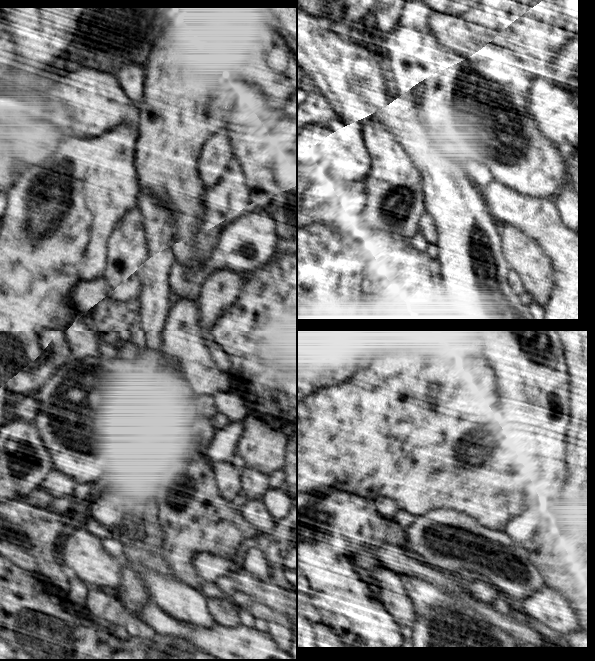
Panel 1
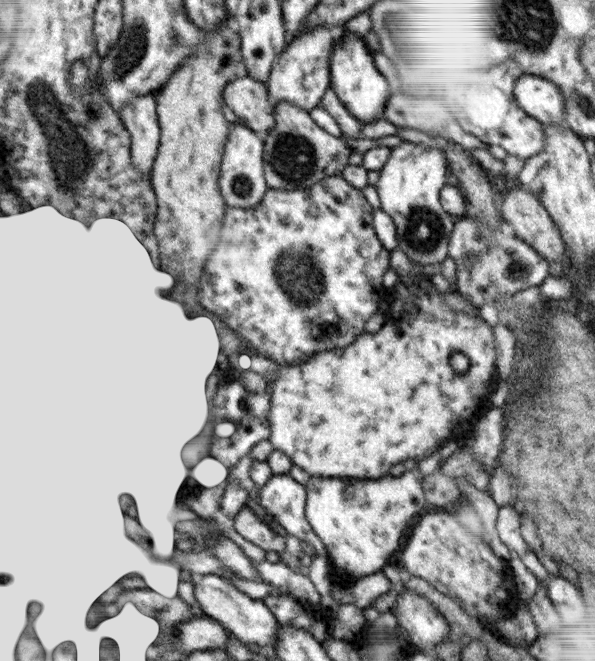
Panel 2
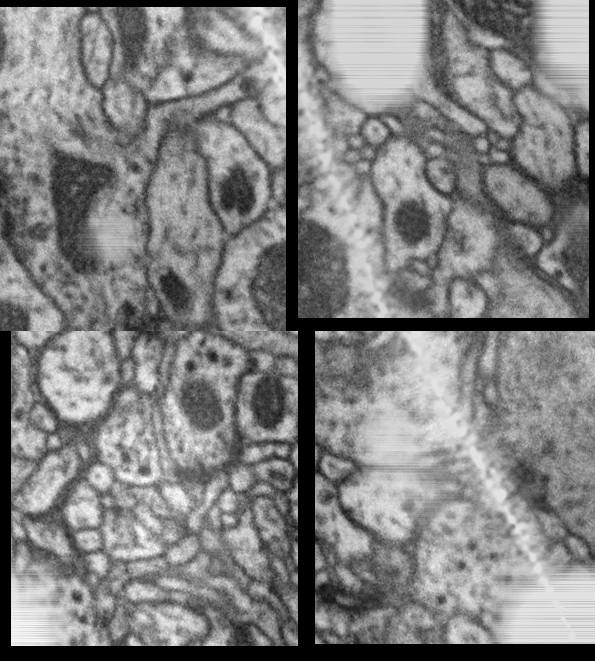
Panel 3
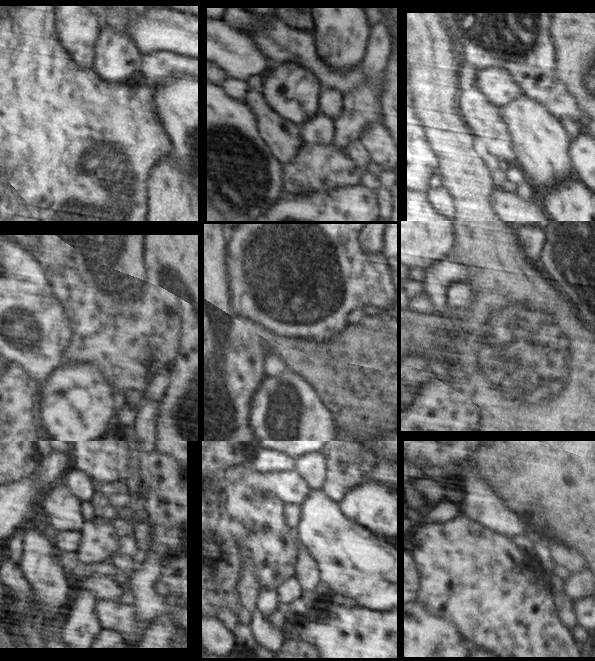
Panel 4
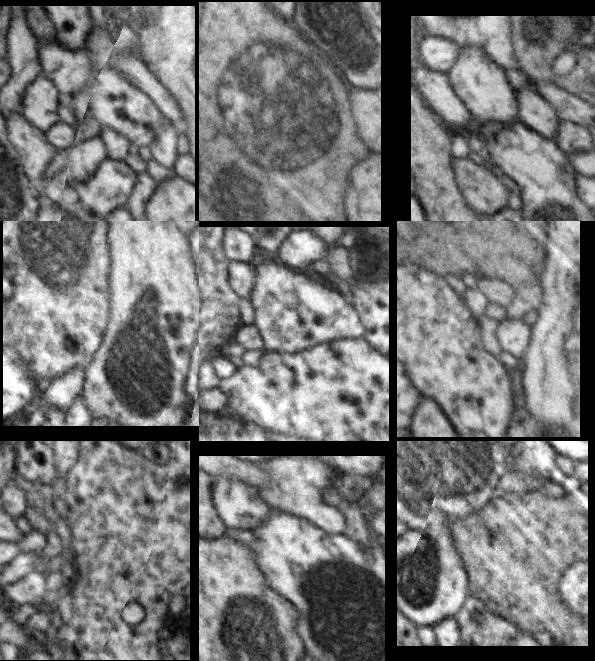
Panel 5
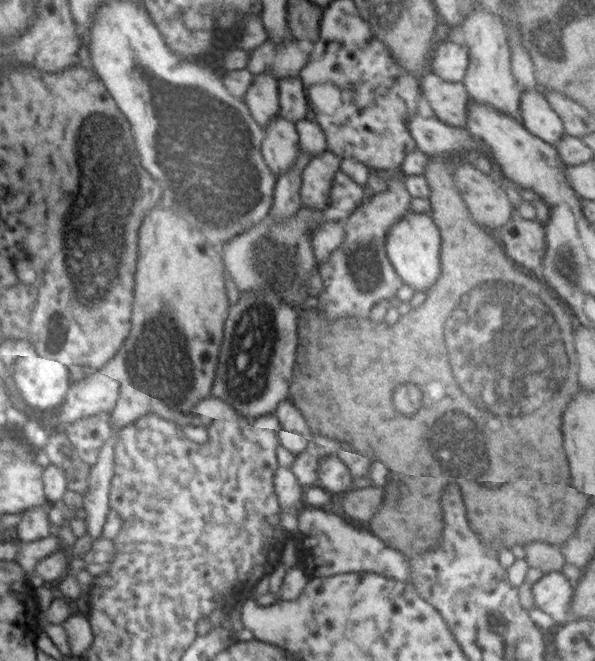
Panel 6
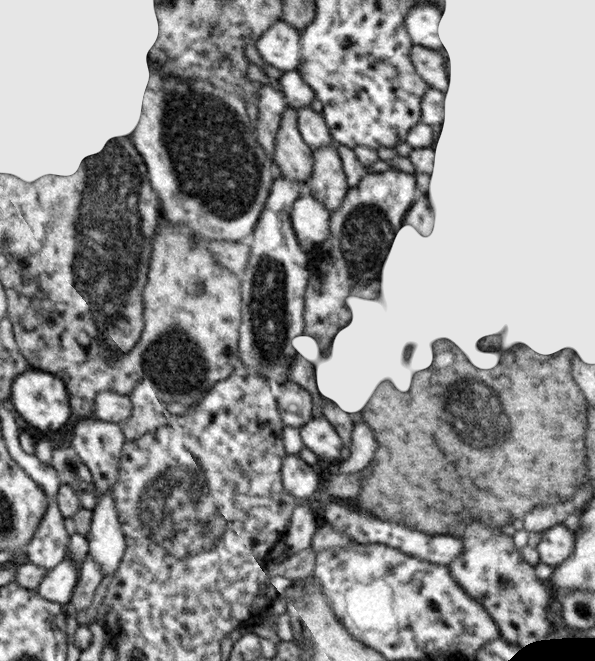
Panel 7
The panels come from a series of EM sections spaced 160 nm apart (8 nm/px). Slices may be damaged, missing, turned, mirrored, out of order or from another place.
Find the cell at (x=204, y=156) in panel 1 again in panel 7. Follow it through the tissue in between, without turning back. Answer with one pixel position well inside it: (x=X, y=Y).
(x=296, y=159)

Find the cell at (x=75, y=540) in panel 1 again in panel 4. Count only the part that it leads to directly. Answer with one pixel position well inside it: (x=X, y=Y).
(x=63, y=508)

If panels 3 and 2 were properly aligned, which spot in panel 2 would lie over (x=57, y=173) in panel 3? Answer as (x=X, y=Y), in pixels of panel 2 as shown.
(x=65, y=157)

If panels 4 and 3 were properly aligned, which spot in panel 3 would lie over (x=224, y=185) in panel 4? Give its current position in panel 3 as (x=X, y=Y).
(x=224, y=202)

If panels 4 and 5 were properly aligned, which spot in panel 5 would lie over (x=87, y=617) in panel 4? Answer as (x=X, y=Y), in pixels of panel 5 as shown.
(x=36, y=625)

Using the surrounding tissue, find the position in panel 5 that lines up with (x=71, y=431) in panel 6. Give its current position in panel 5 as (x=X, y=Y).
(x=21, y=452)

